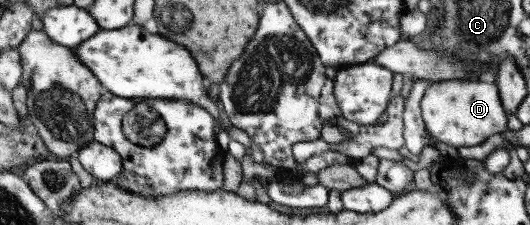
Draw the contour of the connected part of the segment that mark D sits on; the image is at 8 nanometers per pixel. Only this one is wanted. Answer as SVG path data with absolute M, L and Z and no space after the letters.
M489 79L429 82L420 99L419 111L429 136L447 147L475 146L507 129L497 87Z

